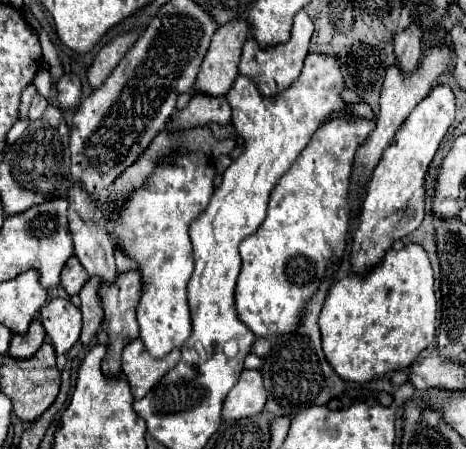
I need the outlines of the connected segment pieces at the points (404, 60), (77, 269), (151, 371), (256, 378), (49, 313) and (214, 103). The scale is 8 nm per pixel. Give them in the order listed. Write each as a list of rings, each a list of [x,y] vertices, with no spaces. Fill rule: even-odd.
[[[411,24],[405,32],[395,36],[393,50],[395,50],[397,66],[401,68],[401,72],[405,76],[409,76],[419,66],[419,58],[421,58],[421,34],[423,32],[415,24]]]
[[[71,256],[61,272],[61,286],[67,290],[69,296],[75,296],[75,294],[79,294],[79,290],[87,282],[87,278],[89,276],[87,276],[85,268],[81,268],[79,260],[75,256]]]
[[[137,338],[123,348],[121,370],[135,398],[143,398],[181,358],[181,350],[171,350],[165,358],[153,358]]]
[[[245,368],[223,404],[223,420],[241,420],[255,416],[263,410],[265,400],[267,390],[263,386],[261,372]]]
[[[53,298],[49,300],[39,314],[39,320],[51,338],[51,344],[57,354],[65,354],[81,334],[81,310],[75,308],[69,300]]]
[[[195,94],[185,110],[175,110],[167,130],[189,130],[189,126],[205,126],[205,124],[231,124],[231,106],[219,96],[211,98],[205,94]]]

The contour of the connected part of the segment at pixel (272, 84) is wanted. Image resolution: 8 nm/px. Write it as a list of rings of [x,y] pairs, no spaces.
[[[301,10],[301,12],[295,14],[289,42],[273,46],[273,48],[267,48],[267,50],[257,50],[259,48],[257,42],[253,38],[249,38],[243,44],[243,54],[241,54],[241,62],[239,62],[239,74],[247,76],[257,86],[261,96],[265,96],[265,98],[273,98],[273,96],[281,94],[283,90],[287,90],[299,78],[299,72],[303,68],[303,60],[309,54],[307,50],[309,50],[311,34],[313,34],[313,22],[305,14],[305,10]]]

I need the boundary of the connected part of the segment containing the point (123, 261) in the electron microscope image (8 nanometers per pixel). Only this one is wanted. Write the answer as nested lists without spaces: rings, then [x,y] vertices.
[[[119,248],[115,250],[115,262],[117,262],[117,272],[119,272],[119,274],[125,274],[125,272],[131,272],[131,270],[137,268],[135,262],[129,260],[129,258],[119,250]]]

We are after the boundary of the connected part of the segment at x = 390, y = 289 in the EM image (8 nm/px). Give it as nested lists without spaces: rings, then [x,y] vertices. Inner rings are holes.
[[[419,244],[389,250],[381,266],[361,278],[345,276],[327,294],[319,316],[323,354],[345,382],[365,384],[389,370],[405,370],[437,332],[433,270]]]

